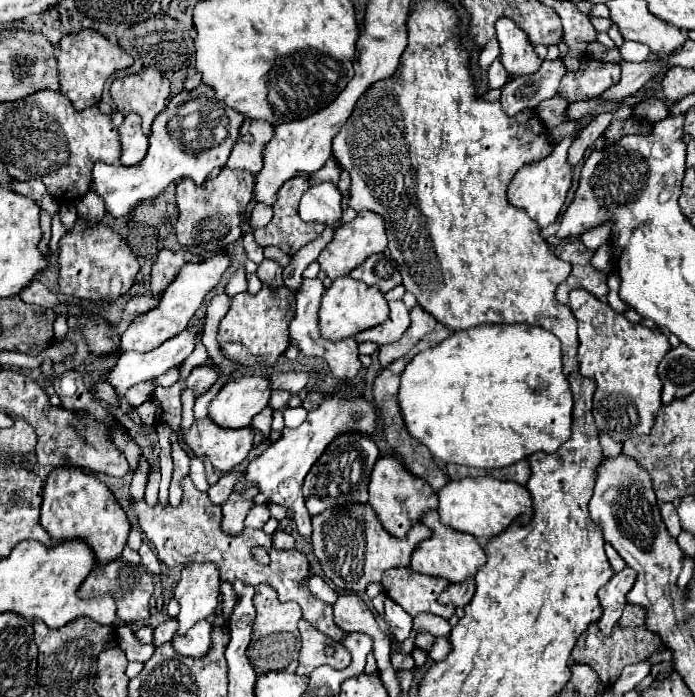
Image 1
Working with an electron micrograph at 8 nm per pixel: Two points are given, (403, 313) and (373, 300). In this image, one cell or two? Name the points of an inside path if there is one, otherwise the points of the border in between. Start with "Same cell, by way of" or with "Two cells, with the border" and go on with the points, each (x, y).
Two cells, with the border (354, 338), (358, 333), (376, 328), (388, 319), (390, 314), (389, 302)

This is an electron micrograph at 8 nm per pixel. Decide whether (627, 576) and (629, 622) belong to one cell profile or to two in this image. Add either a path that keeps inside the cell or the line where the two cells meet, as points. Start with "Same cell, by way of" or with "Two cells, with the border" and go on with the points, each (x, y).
Two cells, with the border (609, 636), (612, 634), (614, 625), (616, 625), (616, 623), (620, 620), (620, 617), (624, 612), (624, 607), (627, 604)

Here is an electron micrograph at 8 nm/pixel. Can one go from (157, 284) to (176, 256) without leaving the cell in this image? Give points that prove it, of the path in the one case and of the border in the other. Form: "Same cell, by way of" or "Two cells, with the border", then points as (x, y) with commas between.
Same cell, by way of (159, 275)

